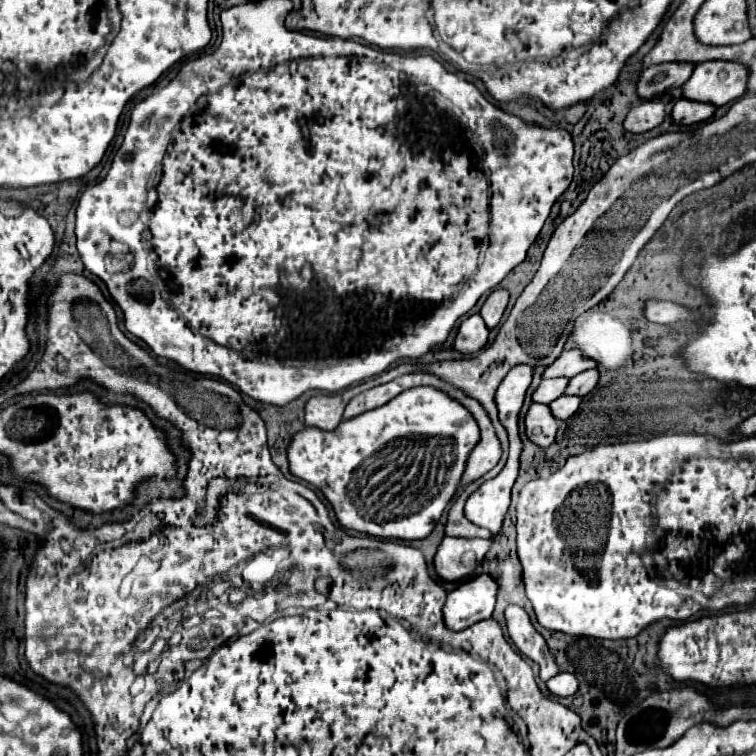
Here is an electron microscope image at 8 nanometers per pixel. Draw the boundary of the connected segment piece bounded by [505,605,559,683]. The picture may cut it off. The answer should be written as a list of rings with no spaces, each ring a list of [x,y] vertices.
[[[509,605],[505,609],[505,619],[507,619],[507,631],[509,631],[511,641],[517,645],[517,649],[523,655],[527,655],[539,665],[541,681],[547,683],[549,677],[555,677],[559,673],[555,657],[549,651],[541,633],[537,633],[537,629],[531,625],[525,609],[519,605]]]

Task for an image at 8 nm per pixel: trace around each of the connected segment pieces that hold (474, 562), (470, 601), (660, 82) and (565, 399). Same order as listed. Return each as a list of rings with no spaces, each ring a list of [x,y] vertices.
[[[445,537],[435,555],[435,571],[445,581],[465,579],[483,563],[487,551],[493,545],[491,539],[457,539]]]
[[[481,573],[461,583],[455,591],[449,593],[443,607],[445,625],[453,631],[461,631],[477,621],[489,619],[495,609],[497,589],[499,585],[489,573]]]
[[[659,63],[647,67],[637,83],[637,93],[643,99],[657,99],[667,89],[681,87],[693,73],[693,63]]]
[[[561,395],[553,403],[549,403],[549,407],[557,419],[569,419],[579,409],[579,403],[581,403],[581,397],[577,395]]]

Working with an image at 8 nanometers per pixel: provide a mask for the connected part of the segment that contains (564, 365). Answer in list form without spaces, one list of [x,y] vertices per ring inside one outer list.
[[[569,349],[569,351],[563,351],[555,363],[551,363],[547,367],[547,371],[543,373],[545,379],[551,379],[551,377],[575,377],[577,373],[581,371],[587,371],[587,369],[593,369],[595,363],[593,359],[589,359],[587,355],[583,355],[581,349]]]

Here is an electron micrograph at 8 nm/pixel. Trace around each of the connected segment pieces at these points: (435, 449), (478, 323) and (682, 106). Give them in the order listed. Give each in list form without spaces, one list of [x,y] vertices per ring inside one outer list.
[[[425,385],[407,389],[389,403],[361,413],[355,419],[343,419],[333,431],[305,425],[291,437],[287,459],[291,475],[315,485],[333,505],[343,527],[373,537],[413,541],[425,539],[441,519],[445,507],[457,493],[469,453],[479,439],[479,425],[467,407],[447,393]]]
[[[479,313],[469,315],[457,331],[453,347],[461,353],[477,353],[489,339],[489,329],[485,327],[485,321]]]
[[[683,97],[675,103],[673,119],[683,125],[695,125],[695,123],[711,119],[715,111],[717,111],[717,105],[713,103],[701,103],[701,101],[691,101]]]

